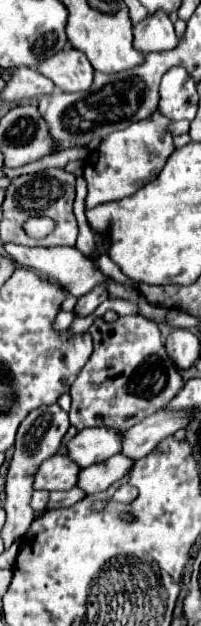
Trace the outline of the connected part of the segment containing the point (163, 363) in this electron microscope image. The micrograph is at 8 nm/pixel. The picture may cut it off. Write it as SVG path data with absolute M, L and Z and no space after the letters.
M142 315L118 317L114 323L98 319L88 333L94 341L94 353L70 387L70 425L78 431L86 427L116 427L126 431L140 423L140 419L164 409L184 387L182 377L164 351L162 335L154 321Z

